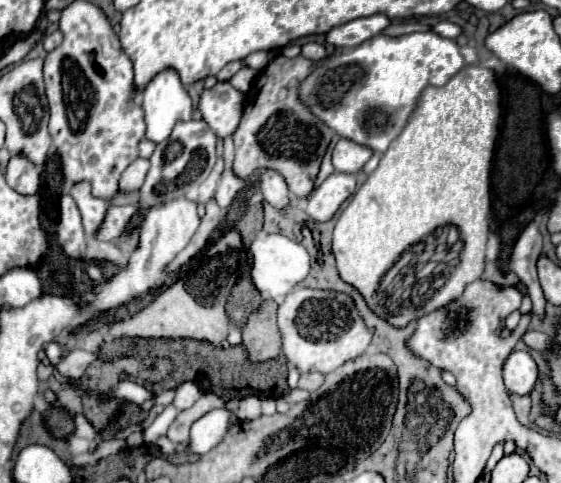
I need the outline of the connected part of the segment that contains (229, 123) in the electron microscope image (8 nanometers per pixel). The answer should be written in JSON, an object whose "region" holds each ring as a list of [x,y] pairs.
{"region":[[[217,82],[211,90],[203,90],[199,110],[215,136],[225,140],[233,136],[239,128],[243,116],[243,102],[245,92],[235,90],[229,82]]]}

